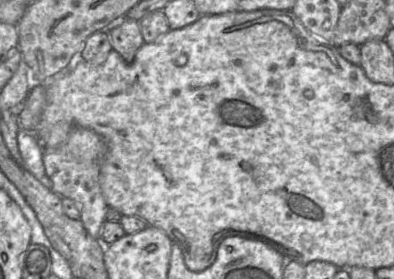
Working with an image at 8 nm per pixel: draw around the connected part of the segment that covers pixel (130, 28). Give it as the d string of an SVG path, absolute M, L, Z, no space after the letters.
M125 19L121 24L110 28L109 36L112 48L128 62L134 59L144 43L139 22L132 19Z

